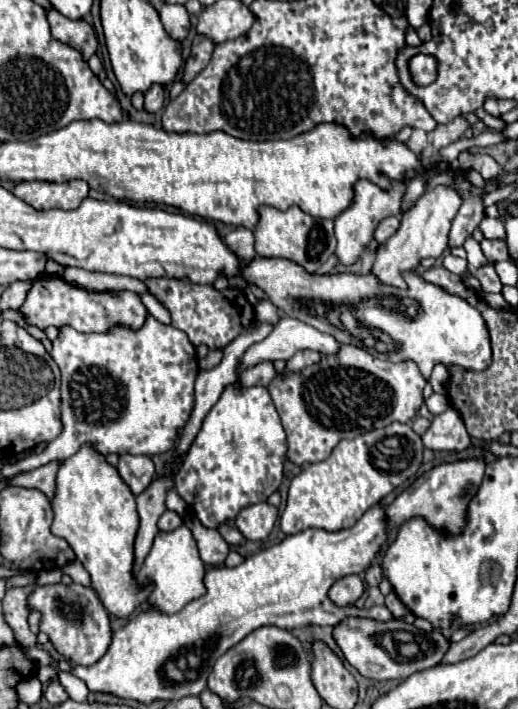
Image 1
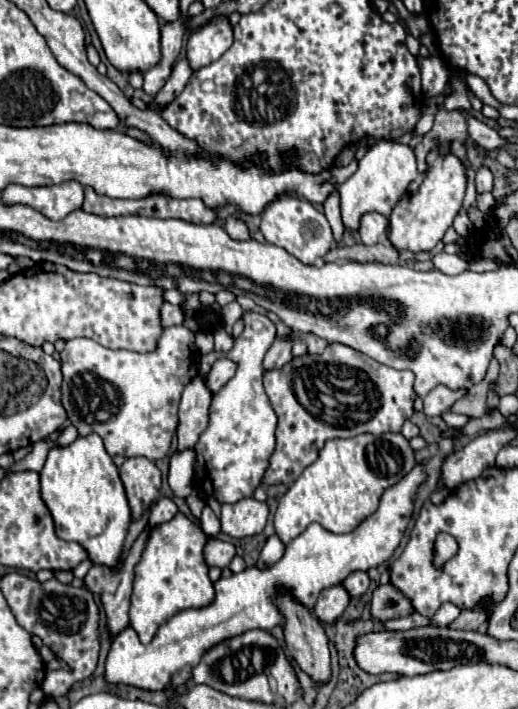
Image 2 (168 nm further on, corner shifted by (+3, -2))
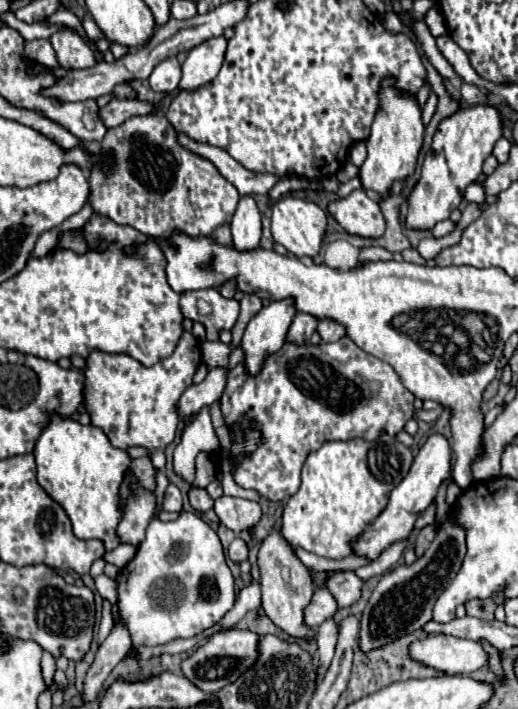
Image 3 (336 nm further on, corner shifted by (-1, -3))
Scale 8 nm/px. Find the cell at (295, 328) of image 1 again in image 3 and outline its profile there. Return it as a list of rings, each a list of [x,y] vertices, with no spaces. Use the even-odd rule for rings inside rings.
[[[210,368],[208,376],[200,384],[192,384],[180,398],[180,414],[190,416],[198,414],[202,408],[212,406],[214,402],[220,400],[224,388],[226,388],[226,378],[228,378],[228,368]]]

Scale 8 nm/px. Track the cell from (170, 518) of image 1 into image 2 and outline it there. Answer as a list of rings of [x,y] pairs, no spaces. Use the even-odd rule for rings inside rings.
[[[160,497],[156,503],[154,503],[154,507],[150,509],[150,527],[156,527],[156,525],[160,525],[160,523],[166,523],[166,521],[170,521],[174,515],[178,513],[178,507],[176,507],[176,503],[170,499],[170,497]]]

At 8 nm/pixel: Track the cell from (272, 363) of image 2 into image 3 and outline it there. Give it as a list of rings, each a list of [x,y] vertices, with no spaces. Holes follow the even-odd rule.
[[[296,314],[290,328],[288,328],[286,342],[296,344],[296,346],[304,346],[306,340],[314,334],[316,326],[318,326],[316,318],[308,318],[308,314]]]

